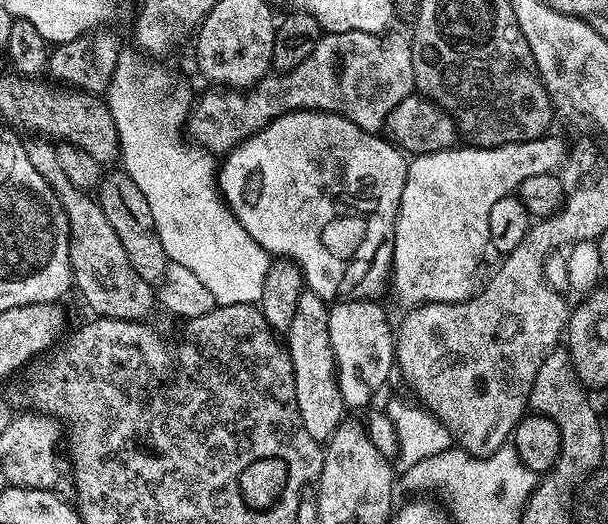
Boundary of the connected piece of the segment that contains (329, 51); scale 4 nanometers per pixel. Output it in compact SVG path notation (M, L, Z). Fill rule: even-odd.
M330 32L322 35L318 44L313 46L313 52L299 62L289 72L270 74L262 78L252 88L238 90L224 86L213 86L201 97L196 97L190 107L187 117L187 136L196 147L204 148L206 152L224 154L243 143L249 136L254 136L263 126L267 126L284 112L335 112L345 116L355 126L365 132L380 133L385 127L387 114L403 102L403 98L414 95L413 67L411 66L411 50L409 40L393 36L381 35L375 32Z

